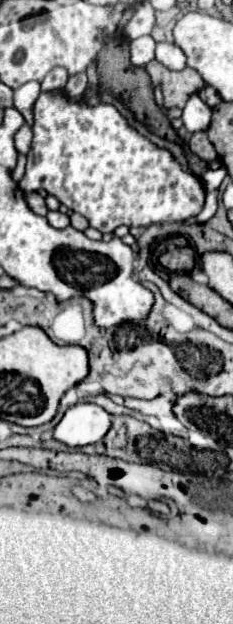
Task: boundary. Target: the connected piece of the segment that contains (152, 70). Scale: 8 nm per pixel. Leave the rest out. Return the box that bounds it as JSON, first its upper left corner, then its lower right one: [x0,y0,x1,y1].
[145,61,205,109]

